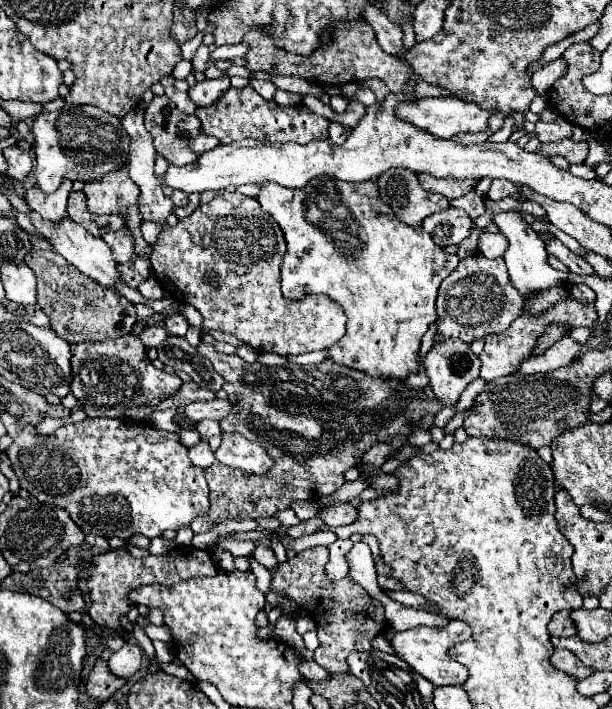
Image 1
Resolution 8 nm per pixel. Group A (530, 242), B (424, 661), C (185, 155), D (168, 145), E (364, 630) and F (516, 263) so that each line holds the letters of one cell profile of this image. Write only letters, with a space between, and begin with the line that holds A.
A F
B
C D
E

